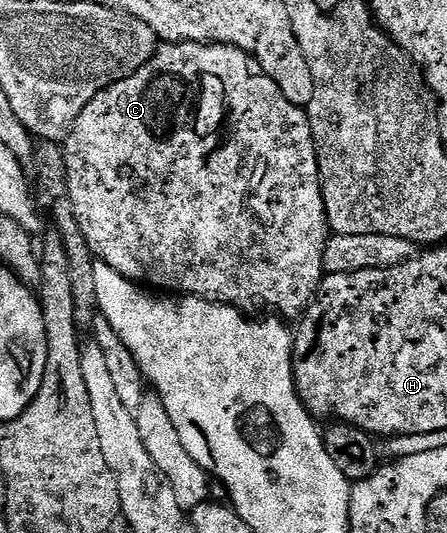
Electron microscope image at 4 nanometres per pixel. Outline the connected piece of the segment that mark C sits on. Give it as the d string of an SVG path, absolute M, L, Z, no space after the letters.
M203 42L158 45L151 60L147 60L147 64L139 68L139 72L99 92L99 96L95 96L95 100L91 100L87 108L79 112L79 120L75 120L72 132L65 137L63 149L68 186L67 203L73 209L73 218L89 245L88 253L94 259L115 268L115 272L119 272L124 278L161 292L176 292L181 296L220 302L223 306L233 306L249 316L260 315L257 314L260 310L269 310L265 312L276 312L281 316L297 316L317 295L321 279L326 275L323 252L330 240L331 231L323 204L317 149L311 136L309 116L302 107L291 104L291 100L283 96L279 84L275 84L275 80L267 76L267 72L263 72L259 60L255 60L238 46L215 46Z

